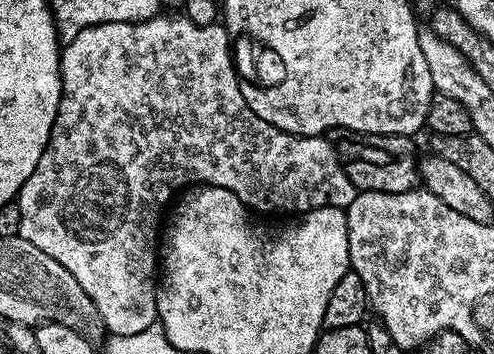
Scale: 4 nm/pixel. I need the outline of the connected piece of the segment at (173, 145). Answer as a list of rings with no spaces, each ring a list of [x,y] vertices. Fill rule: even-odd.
[[[156,16],[144,22],[106,22],[90,26],[77,32],[77,36],[70,38],[62,47],[59,67],[61,68],[63,91],[55,123],[51,129],[45,152],[41,152],[41,160],[37,160],[37,168],[33,168],[33,176],[29,176],[29,180],[25,180],[17,199],[21,212],[21,228],[18,237],[29,240],[29,244],[41,248],[41,252],[45,252],[45,256],[53,256],[53,260],[57,260],[57,264],[64,266],[68,272],[73,272],[73,280],[77,280],[77,284],[81,284],[81,288],[85,288],[85,296],[89,296],[93,300],[106,333],[111,336],[133,336],[133,332],[145,332],[145,328],[156,325],[157,243],[161,238],[161,223],[165,218],[163,205],[167,201],[170,203],[176,192],[182,191],[192,184],[220,186],[233,192],[233,196],[237,196],[237,200],[241,200],[248,211],[259,216],[291,213],[295,213],[291,215],[302,216],[308,210],[316,210],[322,206],[346,208],[357,193],[355,186],[349,180],[336,147],[332,143],[330,146],[326,142],[328,140],[326,137],[290,134],[279,130],[273,124],[261,120],[261,116],[257,116],[257,112],[253,112],[253,108],[249,108],[249,104],[245,104],[245,96],[241,96],[239,87],[239,76],[235,72],[233,42],[222,25],[198,26],[185,16],[163,17]]]

